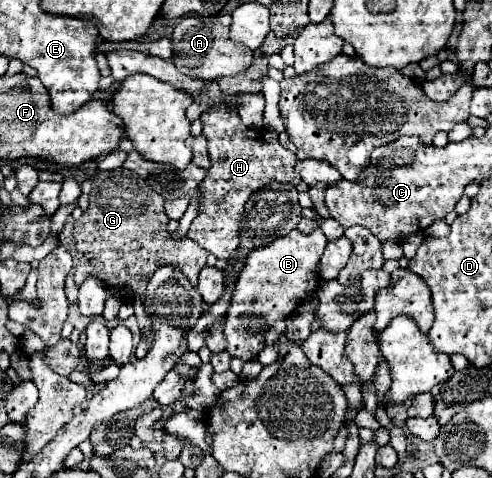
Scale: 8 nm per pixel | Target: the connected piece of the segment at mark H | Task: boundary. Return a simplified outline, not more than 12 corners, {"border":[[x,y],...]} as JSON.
{"border":[[224,107],[202,113],[212,167],[188,237],[228,259],[242,209],[274,181],[298,185],[276,133]]}

